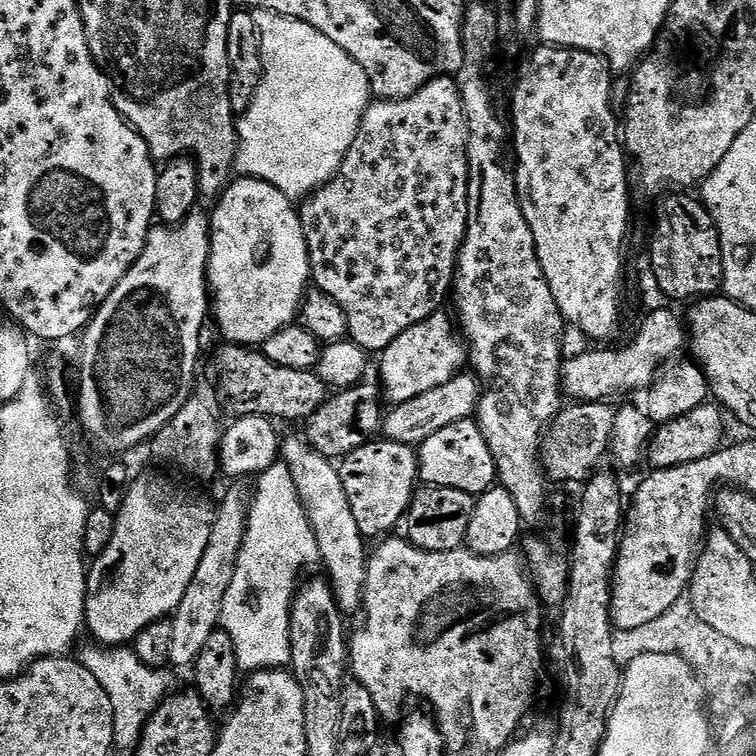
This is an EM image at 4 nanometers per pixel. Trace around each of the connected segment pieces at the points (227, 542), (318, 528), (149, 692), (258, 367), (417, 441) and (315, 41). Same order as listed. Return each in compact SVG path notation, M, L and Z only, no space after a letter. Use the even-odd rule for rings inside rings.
M232 488L224 496L224 501L215 509L216 517L210 530L210 542L202 554L202 562L198 562L198 570L194 570L194 579L186 586L186 594L182 594L182 602L178 602L176 611L170 619L174 626L174 639L170 645L170 665L173 669L191 669L196 663L198 654L202 654L202 646L220 628L222 614L222 598L226 598L226 590L234 578L234 570L238 562L238 554L242 550L242 538L248 525L249 493L240 488Z
M300 434L283 437L280 456L282 463L290 470L290 478L298 490L302 510L306 510L306 518L314 530L314 538L320 551L320 564L328 571L326 579L336 595L336 605L345 614L359 613L364 602L369 549L364 548L366 537L358 530L358 522L354 522L346 489L342 487L339 467L318 454Z
M91 646L80 654L80 661L98 679L106 694L110 697L110 704L114 711L114 744L113 747L118 751L131 753L135 751L136 744L140 741L141 732L145 723L156 712L157 707L173 691L175 673L169 669L150 668L137 658L133 649L126 646L112 646L105 648L102 646Z
M225 343L223 347L217 350L216 357L212 360L216 367L215 387L218 389L223 411L232 412L233 417L266 416L273 422L306 422L330 395L330 389L314 370L286 370L286 366L274 366L274 362L270 362L263 351L252 346Z
M457 374L450 382L442 382L442 386L434 386L434 390L426 390L426 394L418 394L418 398L410 398L410 402L391 405L387 409L382 425L383 439L419 446L426 442L426 438L438 434L438 430L446 430L446 426L454 426L454 422L469 419L480 404L482 384L475 375L464 375Z
M256 10L252 12L252 17L256 23L256 28L260 32L260 62L262 69L254 98L238 120L236 168L241 177L252 176L255 180L265 180L266 182L270 182L270 186L282 190L282 194L286 194L290 198L297 198L296 196L304 198L315 192L317 188L321 188L323 184L328 183L342 166L342 162L346 158L346 154L358 134L358 126L362 122L364 112L370 103L368 76L362 70L362 66L358 66L358 62L354 62L354 58L350 58L350 54L346 54L346 50L342 50L342 46L334 46L334 42L330 42L330 38L326 38L326 34L314 30L314 26L310 26L306 22L295 20L289 16L279 16L277 12Z

